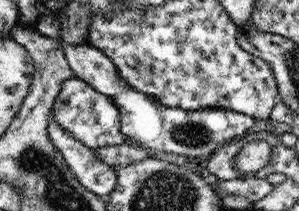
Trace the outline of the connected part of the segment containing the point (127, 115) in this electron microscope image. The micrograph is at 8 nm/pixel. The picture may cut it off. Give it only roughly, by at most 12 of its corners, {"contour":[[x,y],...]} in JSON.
{"contour":[[63,44],[75,77],[119,107],[139,146],[210,155],[253,118],[163,106],[91,45]]}

